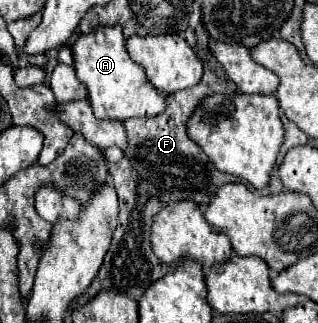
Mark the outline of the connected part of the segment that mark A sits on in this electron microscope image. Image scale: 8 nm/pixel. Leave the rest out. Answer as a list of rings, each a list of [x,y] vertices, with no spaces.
[[[121,25],[99,27],[97,31],[81,35],[71,49],[77,77],[87,87],[89,103],[99,119],[125,121],[133,117],[153,117],[165,111],[165,95],[149,83],[145,69],[139,63],[133,63],[125,47]]]

